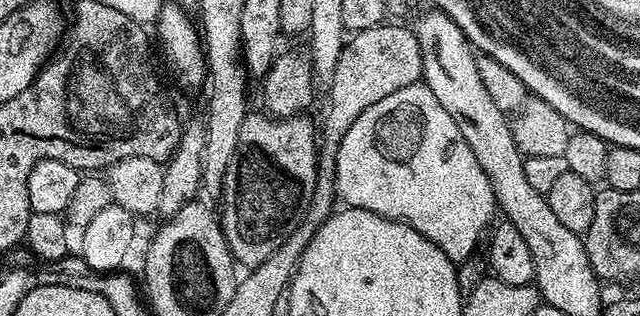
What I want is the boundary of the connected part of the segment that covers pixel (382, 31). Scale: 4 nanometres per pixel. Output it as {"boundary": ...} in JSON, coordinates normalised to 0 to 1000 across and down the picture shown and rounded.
{"boundary":[[[598,73],[589,85],[555,101],[534,146],[525,199],[520,250],[514,256],[513,345],[500,389],[500,437],[494,497],[491,608],[475,655],[470,706],[495,728],[514,690],[525,655],[527,491],[534,437],[545,418],[547,396],[578,332],[589,329],[598,307],[634,269],[647,266],[661,241],[663,196],[653,149],[648,101],[638,82]]]}

